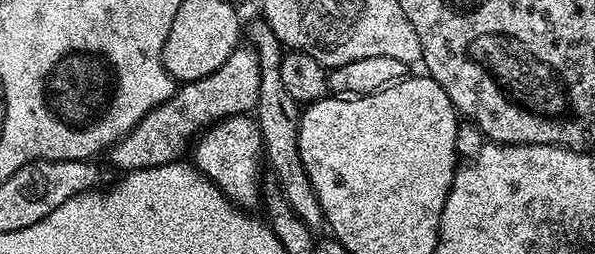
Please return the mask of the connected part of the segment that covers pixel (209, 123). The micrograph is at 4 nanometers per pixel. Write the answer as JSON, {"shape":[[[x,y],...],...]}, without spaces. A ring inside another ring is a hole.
{"shape":[[[240,46],[225,58],[225,62],[213,74],[200,80],[188,80],[182,86],[176,87],[175,92],[165,102],[155,105],[139,124],[134,124],[119,140],[115,141],[109,149],[111,164],[120,168],[120,173],[135,172],[138,168],[152,168],[162,164],[173,164],[180,159],[183,151],[192,147],[193,141],[202,136],[209,128],[215,127],[221,120],[229,116],[242,116],[255,112],[255,103],[261,90],[261,70],[257,62],[257,54],[249,46]]]}

